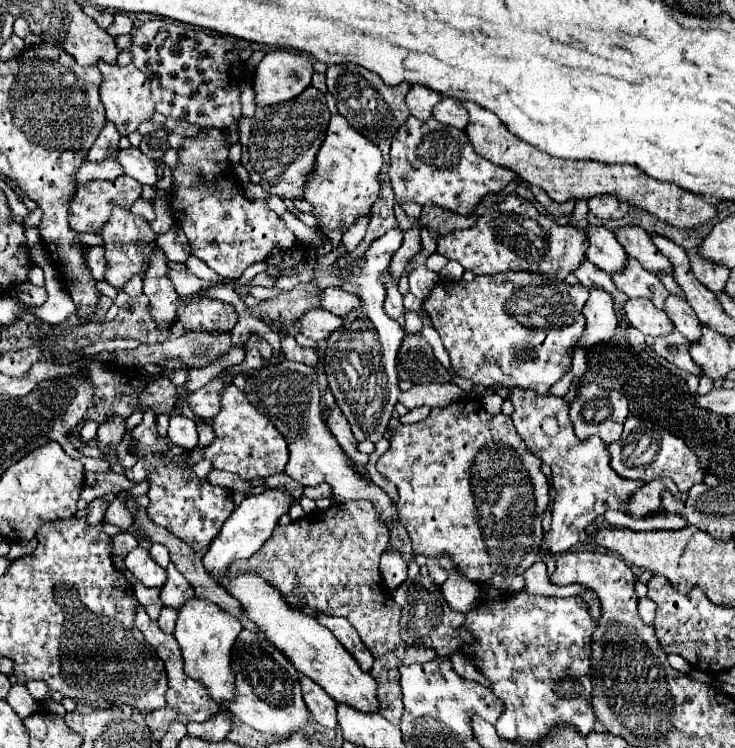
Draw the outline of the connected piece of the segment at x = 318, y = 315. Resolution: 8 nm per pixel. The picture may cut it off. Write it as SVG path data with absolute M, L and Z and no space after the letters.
M313 308L311 312L299 318L299 324L301 324L301 334L313 340L325 340L331 336L331 332L335 332L343 324L343 318L323 308Z

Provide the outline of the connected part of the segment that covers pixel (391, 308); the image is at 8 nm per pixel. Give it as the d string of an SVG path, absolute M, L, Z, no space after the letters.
M383 274L383 282L387 284L387 300L385 300L385 312L397 320L399 324L403 324L403 314L405 314L405 308L403 308L403 296L399 294L399 290L395 288L395 282L391 278L391 274Z

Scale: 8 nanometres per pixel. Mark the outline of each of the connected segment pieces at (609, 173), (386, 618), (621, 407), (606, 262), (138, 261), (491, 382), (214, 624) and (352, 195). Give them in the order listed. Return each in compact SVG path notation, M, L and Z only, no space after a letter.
M463 104L471 112L471 126L467 126L467 136L473 144L473 148L479 152L479 156L485 156L487 160L505 166L513 170L517 176L527 180L531 186L543 188L551 200L555 202L567 202L567 200L589 200L593 196L609 194L619 196L621 202L627 202L631 206L637 206L653 216L657 216L661 222L673 224L677 228L697 228L713 218L717 218L717 206L713 202L707 202L699 194L691 194L675 184L659 182L655 178L649 178L645 172L629 166L629 164L603 164L593 160L563 160L549 156L547 152L541 152L533 148L531 144L519 140L513 136L505 124L485 108L479 108L479 104Z
M353 500L333 504L327 510L313 510L287 526L277 526L267 544L255 556L237 560L229 568L229 574L235 578L245 572L255 572L271 584L293 610L305 612L307 616L317 618L321 612L347 618L375 658L371 676L379 684L379 714L399 724L403 714L399 666L435 660L437 652L427 646L407 644L399 636L401 608L385 590L379 572L379 558L387 542L389 532L379 524L371 502Z
M597 384L579 388L581 398L571 404L569 418L579 440L599 436L607 446L617 442L629 414L627 400L617 390L605 390Z
M587 226L587 236L589 236L587 260L595 264L599 270L607 272L609 276L621 274L627 266L629 254L617 242L613 232L605 228L597 228L597 226Z
M115 208L115 212L111 214L111 220L103 226L101 232L103 240L105 240L105 256L107 256L107 282L115 288L123 288L131 276L141 274L147 270L147 266L151 264L151 254L155 248L155 232L149 228L149 222L135 216L129 210L123 208Z
M507 270L499 276L475 276L471 282L441 280L423 302L423 310L431 318L433 328L439 332L441 342L451 358L451 366L463 378L473 380L477 386L503 386L503 388L529 388L539 394L561 380L571 368L573 342L583 334L583 304L589 298L589 288L583 284L567 284L549 276L533 272Z
M201 598L189 600L179 610L175 638L183 652L185 674L201 682L207 688L209 698L215 700L221 706L221 710L225 710L223 708L225 702L235 700L235 672L231 670L231 648L241 630L243 626L237 618L223 612L217 604L201 600Z
M333 114L327 136L323 140L323 148L319 148L315 156L315 168L307 176L307 184L303 188L303 200L311 204L311 214L319 220L317 230L325 234L329 230L337 230L343 224L345 228L351 228L357 218L371 216L371 208L381 190L381 166L383 156L377 144L355 132L343 120L343 116Z

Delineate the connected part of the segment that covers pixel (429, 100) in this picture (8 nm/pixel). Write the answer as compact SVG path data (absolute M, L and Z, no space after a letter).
M415 84L415 86L411 86L405 100L407 100L407 106L411 110L411 116L415 116L419 120L427 120L427 118L431 118L433 108L441 98L443 96L439 96L439 92L431 92L429 88Z

